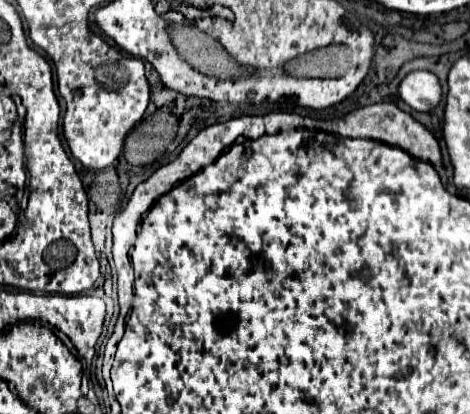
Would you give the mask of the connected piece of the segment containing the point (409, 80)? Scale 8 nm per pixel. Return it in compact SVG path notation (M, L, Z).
M415 70L401 80L399 96L413 110L431 112L441 100L441 84L433 72Z

